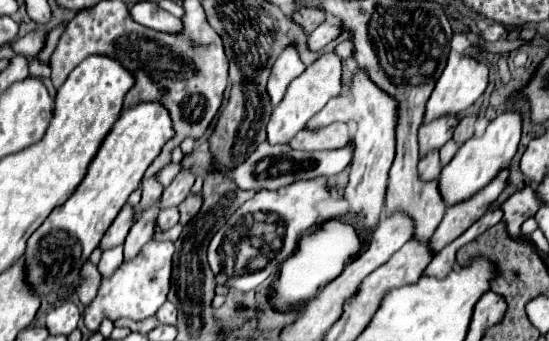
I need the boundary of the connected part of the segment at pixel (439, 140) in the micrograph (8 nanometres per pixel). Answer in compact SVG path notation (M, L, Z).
M446 114L442 118L436 118L432 122L424 122L418 130L418 140L420 140L420 156L424 156L428 150L442 148L454 132L454 126L458 124L456 114Z

